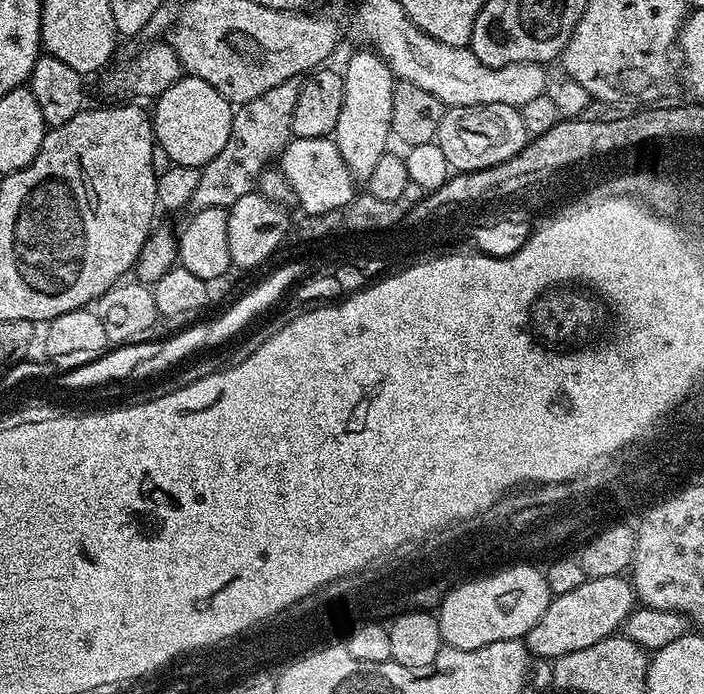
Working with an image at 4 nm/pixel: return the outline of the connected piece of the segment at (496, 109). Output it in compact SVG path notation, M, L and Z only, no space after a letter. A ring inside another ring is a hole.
M471 104L470 106L449 107L442 122L438 122L434 143L446 154L449 169L457 173L481 171L483 168L497 167L508 159L514 158L529 144L530 137L523 125L523 114L515 104Z

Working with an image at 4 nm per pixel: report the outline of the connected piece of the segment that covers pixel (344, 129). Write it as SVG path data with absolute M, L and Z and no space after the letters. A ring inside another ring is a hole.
M371 50L356 52L348 60L348 69L343 69L344 77L344 101L342 102L342 114L338 114L334 139L342 158L346 162L348 169L352 172L357 181L367 182L370 178L378 158L389 151L390 137L392 136L392 93L394 91L394 77L392 71L386 66L386 62L381 56L376 55Z

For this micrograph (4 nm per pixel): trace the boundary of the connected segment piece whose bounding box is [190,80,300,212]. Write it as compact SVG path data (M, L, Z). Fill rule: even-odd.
M296 80L282 82L274 90L266 90L248 104L239 105L232 113L230 138L214 158L200 169L198 187L190 205L192 212L207 208L231 208L238 198L250 194L257 187L259 174L283 152L292 135L292 111L300 89Z

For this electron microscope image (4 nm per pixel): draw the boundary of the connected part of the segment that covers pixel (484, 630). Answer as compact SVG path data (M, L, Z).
M516 568L504 575L482 580L480 583L465 579L463 584L452 588L435 613L440 639L449 648L476 650L490 646L490 642L519 640L542 618L550 599L545 573L536 575L531 568Z

